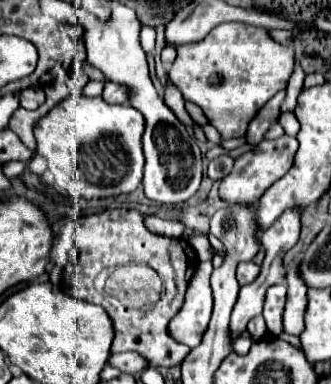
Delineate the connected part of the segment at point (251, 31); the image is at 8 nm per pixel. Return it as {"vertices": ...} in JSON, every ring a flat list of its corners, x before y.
{"vertices":[[224,22,212,28,200,42,182,44,168,72,184,100,202,108,222,140,242,138,254,114,282,88,294,68,294,48,274,42,264,28,244,22]]}

